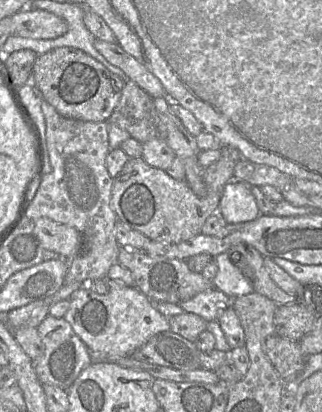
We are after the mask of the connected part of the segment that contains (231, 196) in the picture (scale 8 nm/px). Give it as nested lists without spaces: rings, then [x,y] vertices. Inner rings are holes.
[[[232,179],[223,191],[218,213],[226,224],[251,222],[260,215],[251,185]]]

